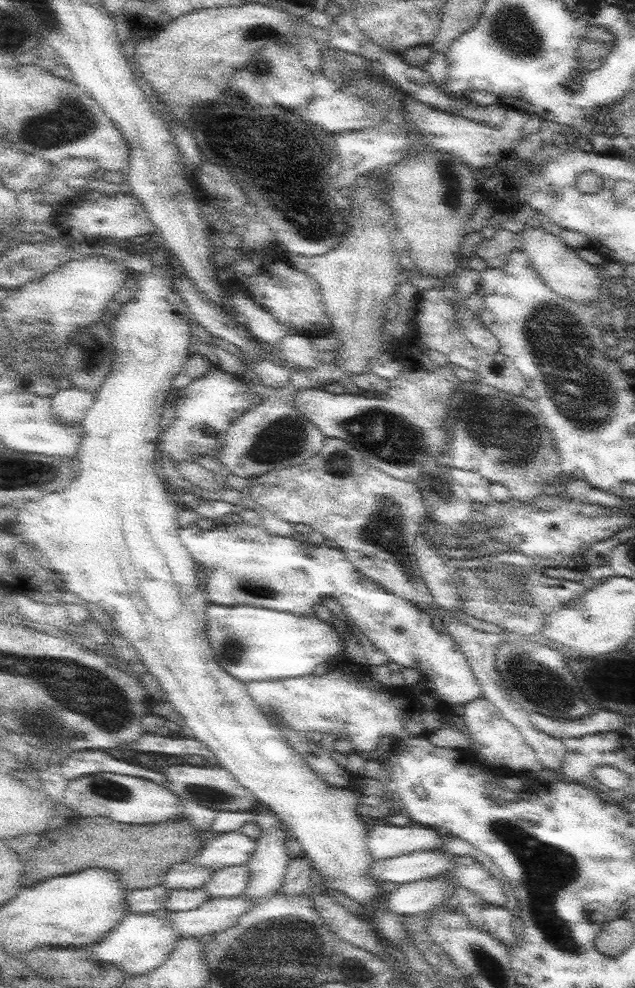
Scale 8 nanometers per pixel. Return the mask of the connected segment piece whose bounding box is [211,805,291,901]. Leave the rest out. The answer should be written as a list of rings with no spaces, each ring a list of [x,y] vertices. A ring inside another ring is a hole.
[[[260,805],[250,810],[238,811],[237,813],[220,811],[215,816],[211,830],[212,833],[219,835],[238,830],[238,828],[244,826],[246,822],[251,821],[257,823],[261,834],[260,837],[257,838],[257,849],[252,855],[252,858],[247,862],[247,867],[250,868],[250,878],[244,894],[248,895],[250,900],[261,901],[279,892],[291,859],[290,852],[286,847],[290,833],[284,826],[281,818],[273,810],[265,807],[265,805]]]

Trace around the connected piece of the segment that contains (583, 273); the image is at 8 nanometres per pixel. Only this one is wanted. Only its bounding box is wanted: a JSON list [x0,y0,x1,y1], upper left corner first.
[518,228,603,304]

